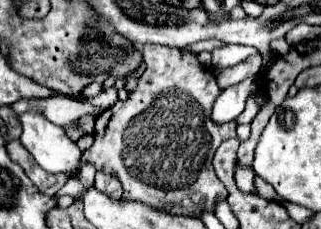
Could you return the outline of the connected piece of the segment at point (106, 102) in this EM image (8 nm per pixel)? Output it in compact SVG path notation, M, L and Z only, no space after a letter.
M114 86L110 87L108 90L103 90L99 95L92 98L86 98L78 95L75 95L74 97L100 107L103 111L112 107L119 100L114 99Z

